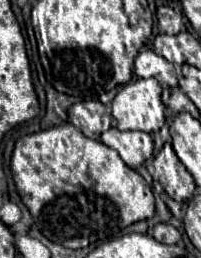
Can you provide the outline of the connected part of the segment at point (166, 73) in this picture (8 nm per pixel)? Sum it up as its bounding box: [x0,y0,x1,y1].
[136,50,178,86]

